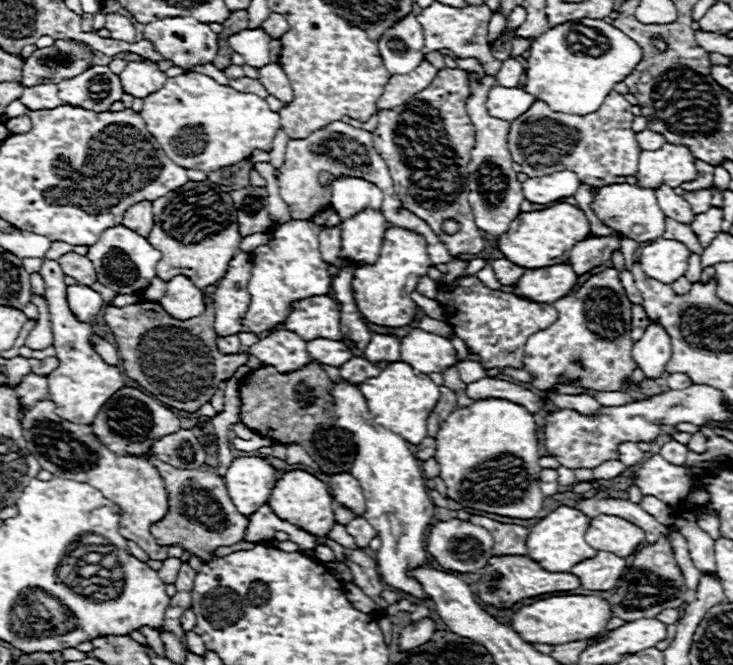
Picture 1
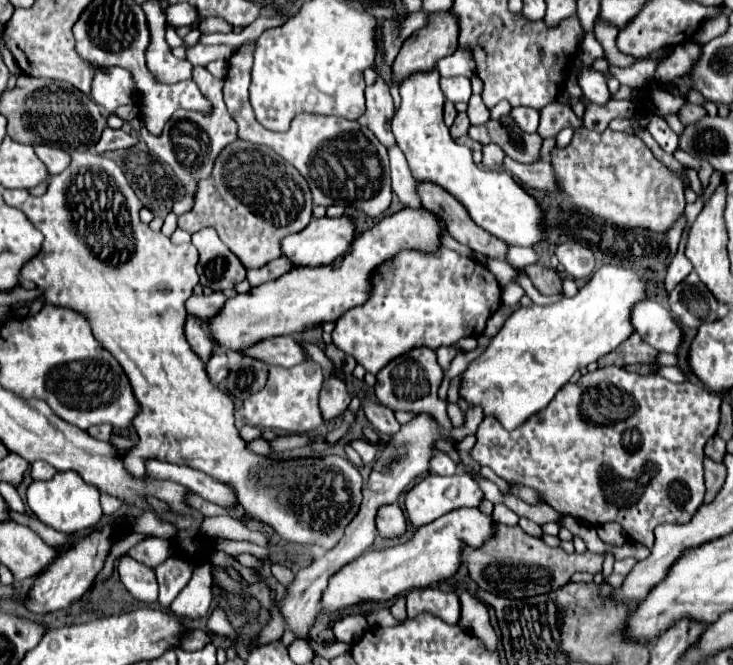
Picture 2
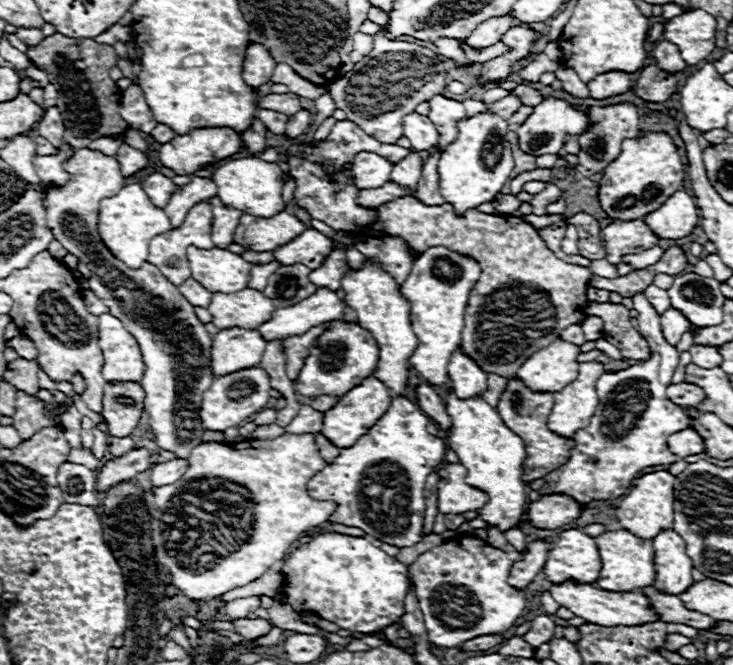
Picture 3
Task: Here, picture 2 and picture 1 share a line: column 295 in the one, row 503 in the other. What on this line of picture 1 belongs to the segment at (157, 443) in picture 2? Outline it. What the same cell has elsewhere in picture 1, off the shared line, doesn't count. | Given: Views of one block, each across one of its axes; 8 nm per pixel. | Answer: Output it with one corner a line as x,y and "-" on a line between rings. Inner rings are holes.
488,398
488,400
476,400
468,408
454,410
446,422
440,424
440,430
436,434
436,452
434,460
440,466
440,478
446,482
448,498
460,502
464,508
476,508
500,516
510,518
536,518
536,514
542,510
544,496
538,488
540,478
540,452
538,452
538,428
532,418
532,414
518,404
512,404
508,400
500,398

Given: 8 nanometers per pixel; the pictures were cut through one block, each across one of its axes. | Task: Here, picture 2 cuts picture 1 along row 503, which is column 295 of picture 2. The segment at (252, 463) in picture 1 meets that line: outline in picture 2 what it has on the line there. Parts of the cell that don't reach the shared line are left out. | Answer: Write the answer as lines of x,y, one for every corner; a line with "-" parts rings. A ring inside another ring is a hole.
340,216
340,218
312,218
310,224
300,230
298,234
290,234
286,238
282,238
280,246
282,246
282,256
290,258
294,262
294,266
322,266
328,262
334,262
334,258
340,258
342,254
346,254
350,242
354,238
354,224
350,218

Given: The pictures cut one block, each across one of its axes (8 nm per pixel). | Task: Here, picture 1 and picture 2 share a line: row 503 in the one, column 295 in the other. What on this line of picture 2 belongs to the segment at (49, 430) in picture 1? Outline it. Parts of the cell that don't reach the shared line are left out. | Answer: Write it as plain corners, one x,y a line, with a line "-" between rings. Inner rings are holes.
244,42
228,62
228,76
224,80
224,102
230,116
238,124
238,136
242,140
270,146
284,160
288,160
308,182
314,204
318,206
352,206
370,218
384,214
392,200
390,188
390,164
386,148
358,122
350,122
338,116
322,114
298,114
286,132
272,132
262,128
248,104
250,70
254,60
256,42

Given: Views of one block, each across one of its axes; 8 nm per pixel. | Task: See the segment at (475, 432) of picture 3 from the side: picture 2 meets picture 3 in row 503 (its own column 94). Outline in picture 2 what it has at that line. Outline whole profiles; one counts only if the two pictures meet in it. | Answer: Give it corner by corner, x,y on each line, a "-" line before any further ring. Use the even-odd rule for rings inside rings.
72,470
58,472
52,480
46,482
32,482
28,488
28,506
38,520
66,534
90,530
102,520
100,492
94,486
82,482
82,478
78,478
78,474
74,474

